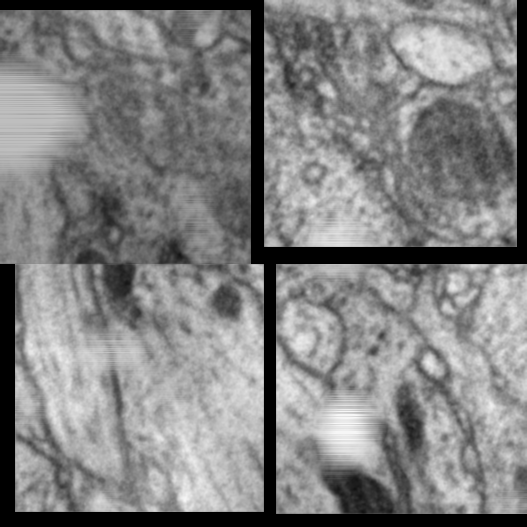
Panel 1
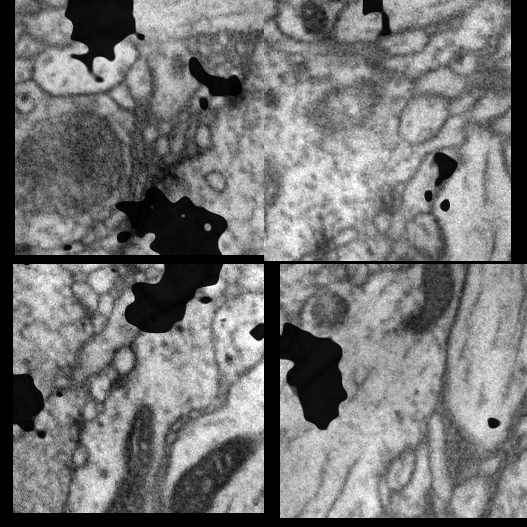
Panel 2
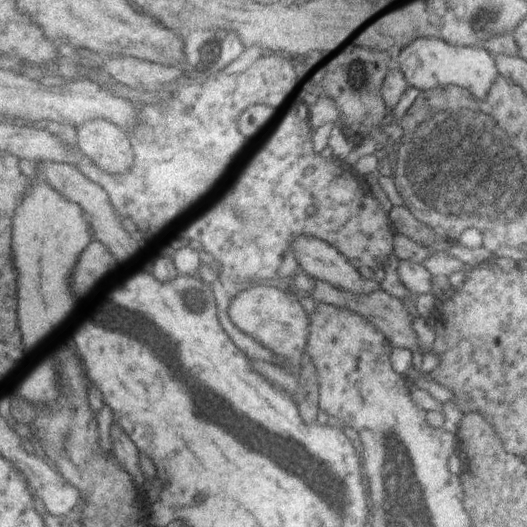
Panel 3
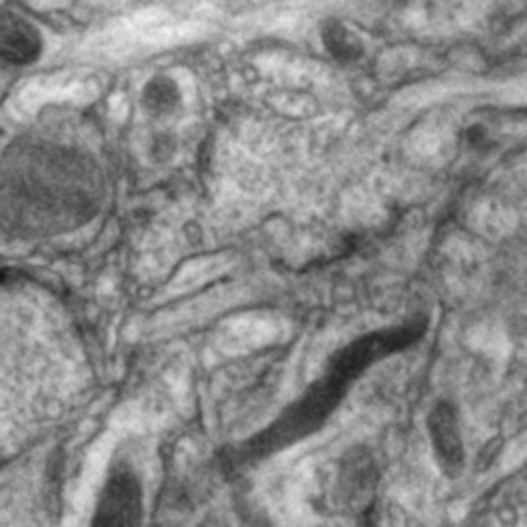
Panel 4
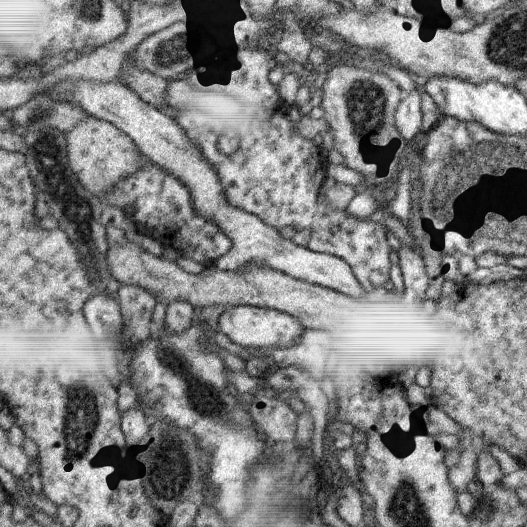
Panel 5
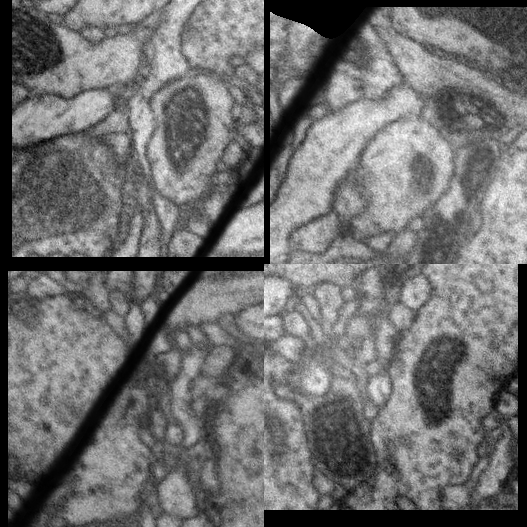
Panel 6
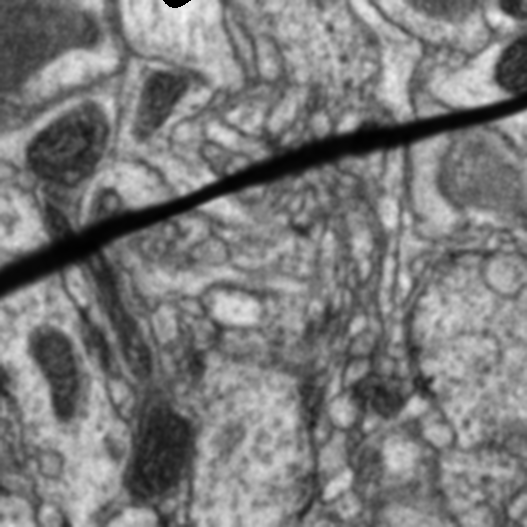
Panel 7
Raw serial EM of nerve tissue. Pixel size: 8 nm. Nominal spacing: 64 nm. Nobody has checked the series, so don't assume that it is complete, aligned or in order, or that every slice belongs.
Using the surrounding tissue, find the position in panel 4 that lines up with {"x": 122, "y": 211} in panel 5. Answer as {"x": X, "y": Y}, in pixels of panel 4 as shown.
{"x": 404, "y": 211}

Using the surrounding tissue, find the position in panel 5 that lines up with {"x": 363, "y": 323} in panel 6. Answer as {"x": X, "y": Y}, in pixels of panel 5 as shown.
{"x": 143, "y": 348}

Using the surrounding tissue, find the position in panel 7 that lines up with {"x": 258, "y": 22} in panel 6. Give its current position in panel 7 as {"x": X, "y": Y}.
{"x": 303, "y": 40}

